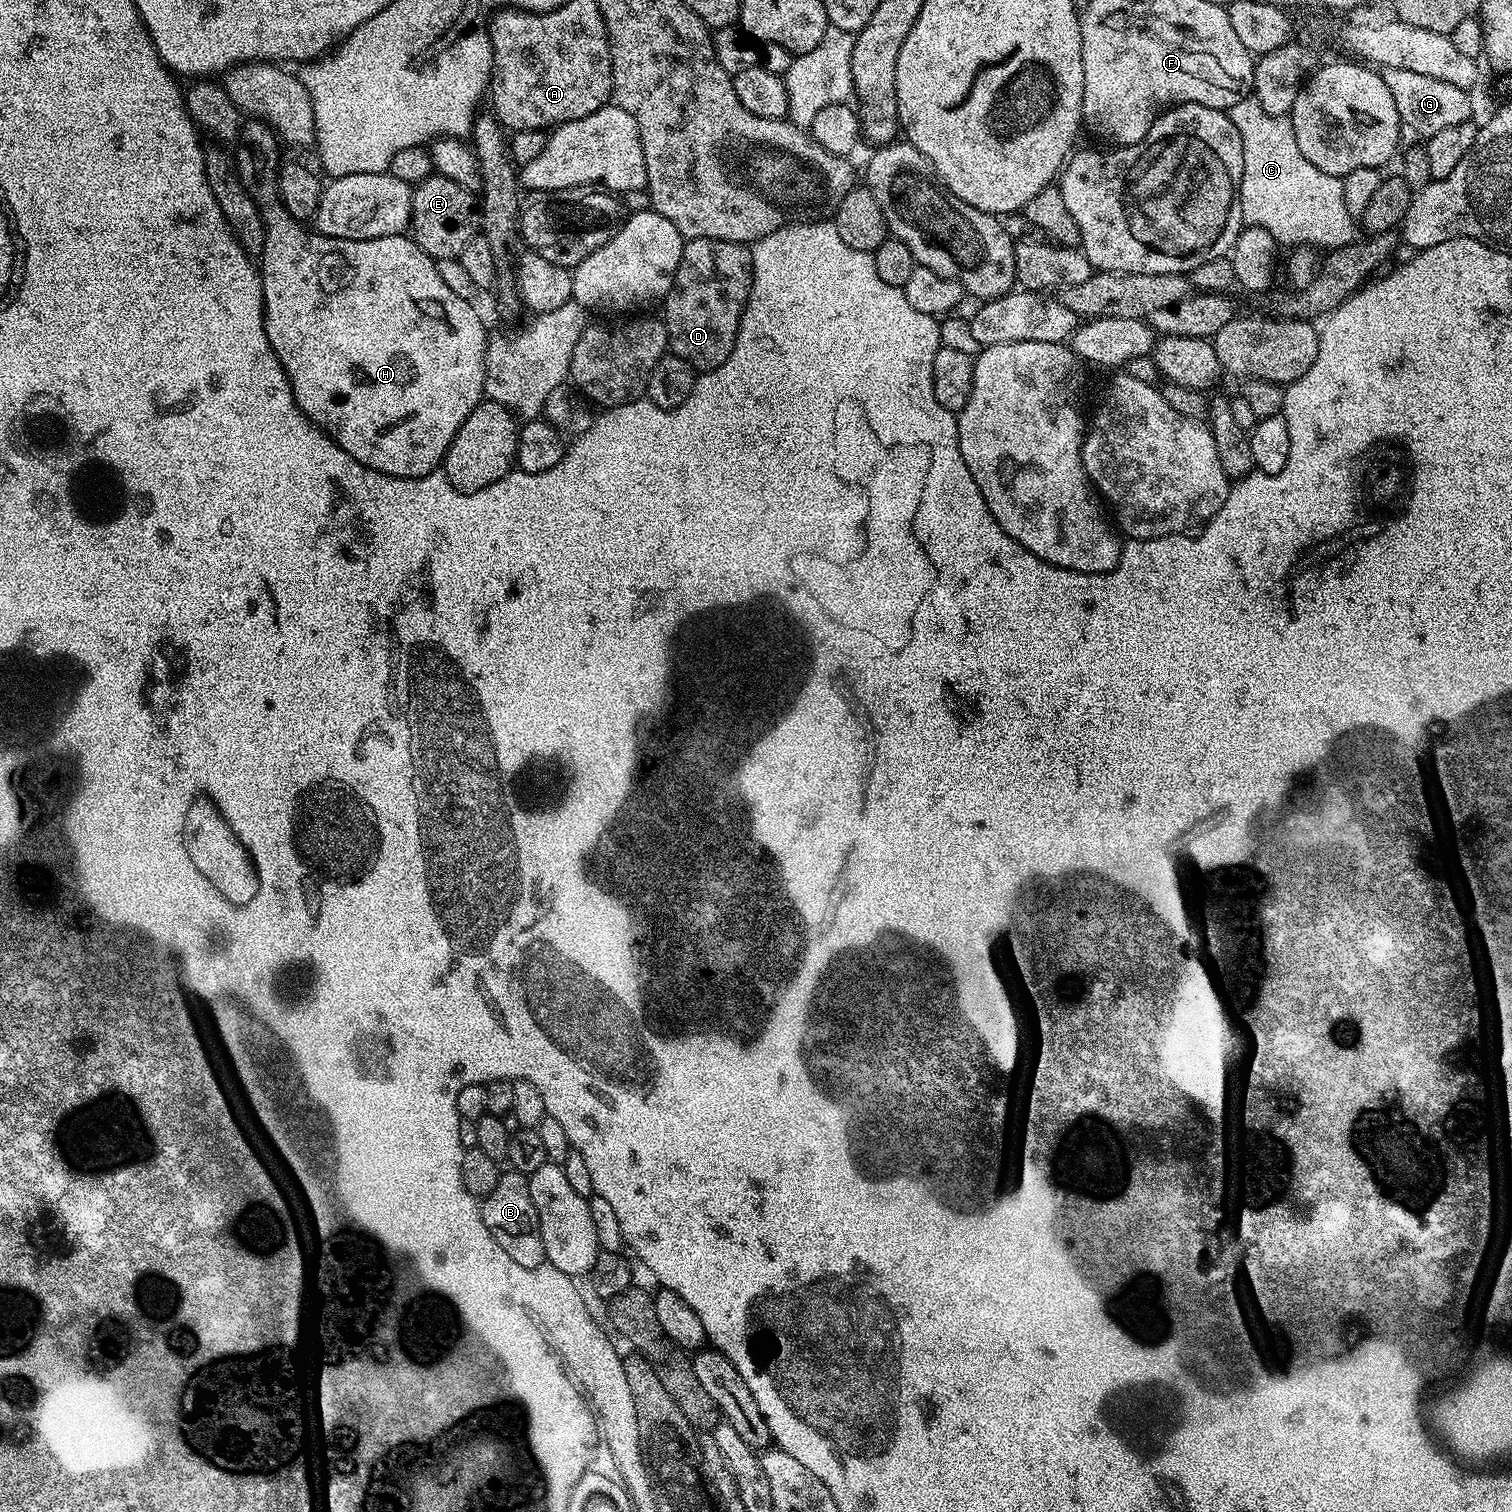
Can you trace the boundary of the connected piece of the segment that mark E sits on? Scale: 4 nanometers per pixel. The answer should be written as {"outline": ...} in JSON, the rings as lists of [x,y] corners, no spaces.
{"outline":[[[439,174],[427,176],[413,187],[410,236],[433,260],[459,258],[466,242],[470,242],[470,238],[479,232],[480,209],[477,197],[470,190]]]}

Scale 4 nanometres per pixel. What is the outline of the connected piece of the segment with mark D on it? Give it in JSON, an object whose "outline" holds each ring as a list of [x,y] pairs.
{"outline":[[[689,240],[678,262],[674,282],[662,301],[662,319],[668,331],[671,355],[690,362],[697,373],[708,372],[722,366],[734,350],[734,342],[740,334],[740,320],[752,289],[752,253],[743,244],[721,240]]]}

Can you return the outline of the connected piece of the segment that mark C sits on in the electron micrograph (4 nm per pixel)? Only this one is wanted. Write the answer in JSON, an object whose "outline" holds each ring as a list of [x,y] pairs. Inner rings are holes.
{"outline":[[[1255,98],[1238,102],[1227,109],[1227,113],[1234,126],[1238,126],[1242,138],[1244,169],[1240,209],[1244,224],[1264,227],[1280,246],[1315,246],[1320,250],[1331,250],[1353,243],[1357,239],[1358,224],[1350,210],[1346,210],[1342,179],[1318,170],[1318,166],[1298,150],[1291,119],[1266,114]]]}

